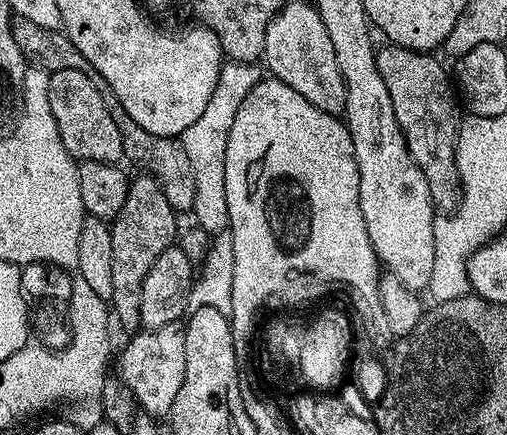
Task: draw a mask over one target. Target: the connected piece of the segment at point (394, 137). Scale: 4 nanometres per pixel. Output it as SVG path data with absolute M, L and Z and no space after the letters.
M337 26L329 34L345 83L343 123L351 134L353 155L358 160L359 206L363 210L363 222L367 226L367 238L371 242L373 253L387 269L388 275L394 276L411 290L423 290L427 286L431 267L431 222L435 215L435 192L421 167L411 158L409 148L405 144L405 136L395 118L395 106L391 106L391 94L387 94L387 82L383 82L383 74L379 74L375 40L366 39L368 32L370 29L365 26Z

